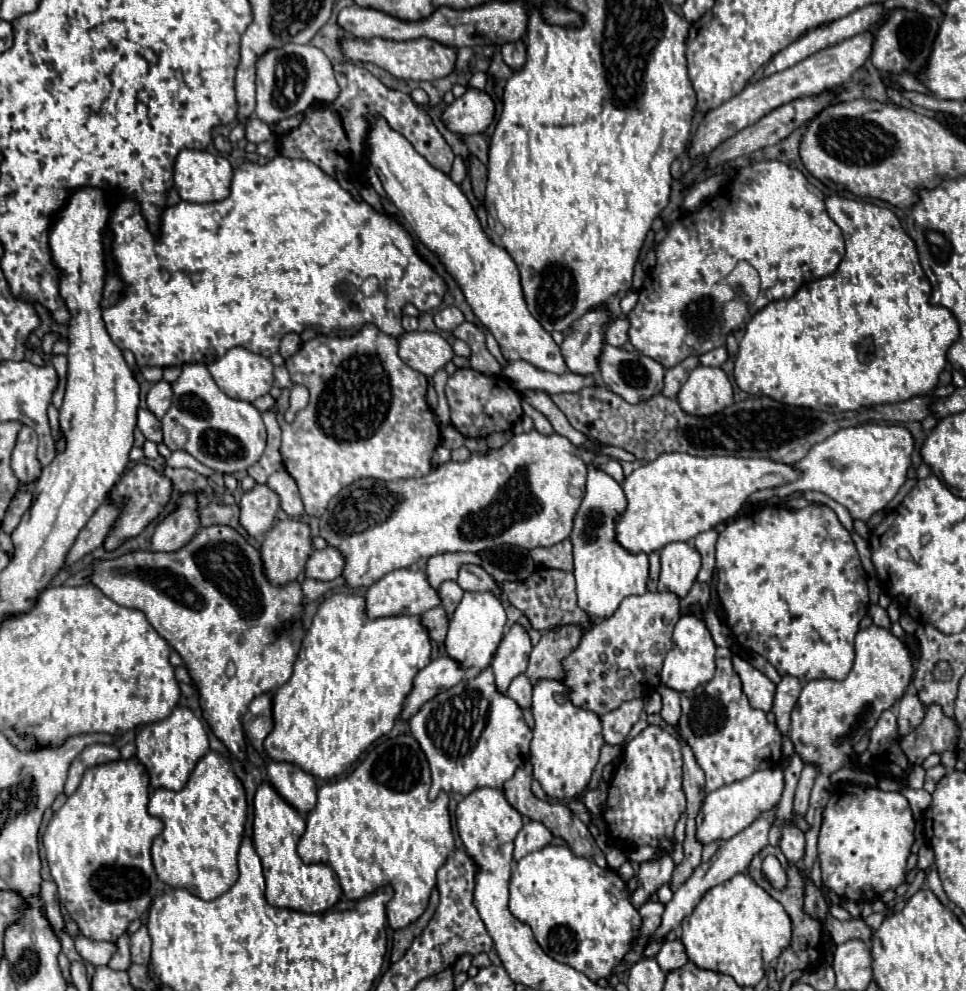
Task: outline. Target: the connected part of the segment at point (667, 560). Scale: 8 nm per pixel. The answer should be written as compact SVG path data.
M669 543L661 549L661 575L657 591L675 593L683 599L701 569L701 555L689 543Z

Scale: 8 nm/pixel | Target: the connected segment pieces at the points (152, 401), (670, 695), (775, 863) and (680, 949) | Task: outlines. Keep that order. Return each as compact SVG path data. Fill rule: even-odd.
M159 381L147 393L147 409L155 417L161 419L167 413L167 409L171 407L171 397L173 397L173 391L171 391L169 383L167 381Z
M663 685L657 687L659 695L663 697L663 709L661 709L661 719L667 723L667 725L677 725L679 721L679 715L681 715L681 707L679 707L679 693L673 691L673 689L667 689Z
M767 855L763 859L763 877L779 891L787 887L787 873L775 855Z
M679 939L673 941L673 943L665 943L655 959L657 959L659 967L661 967L665 973L675 971L675 969L679 969L679 967L683 967L683 965L687 963L685 947L683 947L683 943L681 943Z

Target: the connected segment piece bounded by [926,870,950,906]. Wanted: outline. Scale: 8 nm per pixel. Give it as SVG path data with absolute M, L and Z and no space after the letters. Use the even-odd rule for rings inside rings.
M931 870L926 877L926 885L936 895L942 904L948 906L950 901L943 890L941 879L936 870Z

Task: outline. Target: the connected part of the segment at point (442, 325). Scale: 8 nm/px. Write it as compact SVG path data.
M445 307L445 309L439 309L435 315L433 315L433 321L439 329L443 331L453 331L457 325L461 325L465 321L463 313L457 309L457 307Z

